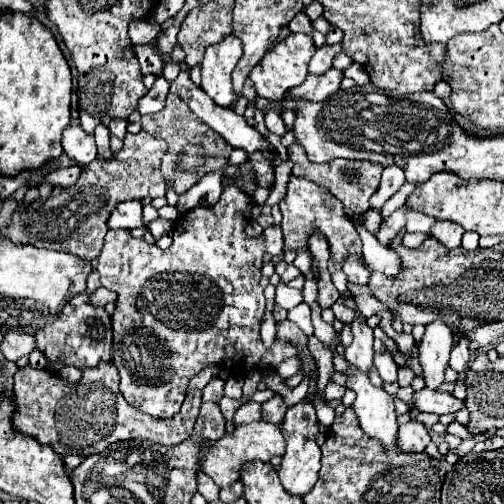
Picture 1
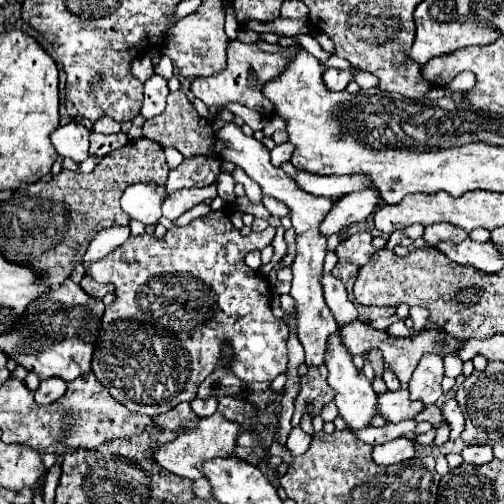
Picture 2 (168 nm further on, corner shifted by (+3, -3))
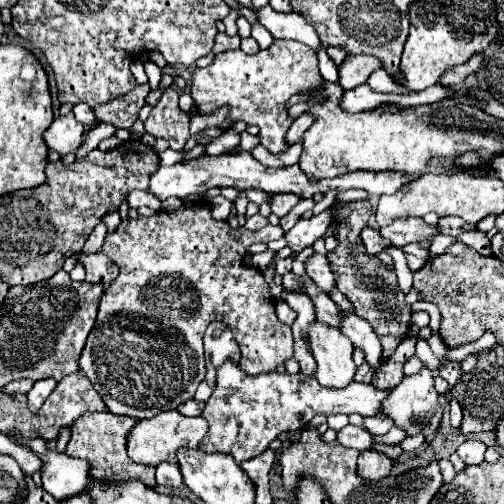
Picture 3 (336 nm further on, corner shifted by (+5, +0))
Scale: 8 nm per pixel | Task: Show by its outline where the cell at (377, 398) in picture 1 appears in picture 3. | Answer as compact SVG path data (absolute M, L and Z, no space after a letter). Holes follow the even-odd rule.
M314 321L310 325L308 339L318 363L318 369L314 373L318 383L334 389L350 385L356 375L356 363L352 361L354 347L348 337L344 337L340 329L332 329L320 321Z

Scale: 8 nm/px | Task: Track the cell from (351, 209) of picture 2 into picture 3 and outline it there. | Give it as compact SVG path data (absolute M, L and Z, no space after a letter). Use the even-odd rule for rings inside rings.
M330 207L322 211L320 215L312 215L310 219L300 219L292 231L288 231L284 237L288 241L288 247L292 247L296 253L300 253L304 247L312 245L316 239L324 237L324 233L334 225L336 209Z

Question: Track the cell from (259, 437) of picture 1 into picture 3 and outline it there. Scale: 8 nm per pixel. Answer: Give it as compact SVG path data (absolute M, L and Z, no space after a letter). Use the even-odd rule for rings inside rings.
M176 409L174 411L166 411L166 413L160 413L156 417L152 417L152 419L142 419L132 429L132 433L128 435L128 457L132 461L136 461L136 463L152 465L152 467L156 467L156 465L160 465L164 461L176 463L178 449L182 449L182 447L198 449L200 441L202 441L202 437L206 433L208 433L208 423L204 421L202 415L198 415L198 417L184 417Z

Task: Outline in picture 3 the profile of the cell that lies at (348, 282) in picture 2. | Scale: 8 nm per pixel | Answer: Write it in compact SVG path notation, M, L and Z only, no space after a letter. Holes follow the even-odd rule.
M354 201L354 203L340 203L338 215L336 215L336 237L340 245L328 253L328 261L332 267L332 273L336 275L336 287L340 293L344 293L356 307L356 313L372 323L376 335L382 341L384 355L382 359L388 359L392 351L398 347L398 339L402 333L410 327L410 305L404 301L404 293L398 287L396 273L384 269L380 259L376 255L366 255L364 245L360 241L360 231L366 227L366 217L370 217L370 203L368 201Z

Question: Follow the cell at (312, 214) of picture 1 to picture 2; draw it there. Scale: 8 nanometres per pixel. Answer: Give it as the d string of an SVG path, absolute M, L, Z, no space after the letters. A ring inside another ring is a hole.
M264 196L264 198L262 198L262 204L264 204L264 208L266 208L270 214L274 214L274 216L278 216L278 218L288 216L286 204L282 204L282 202L278 202L278 200L270 198L270 196Z

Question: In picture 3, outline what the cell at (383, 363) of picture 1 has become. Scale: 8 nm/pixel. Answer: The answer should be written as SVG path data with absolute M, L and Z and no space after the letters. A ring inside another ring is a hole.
M344 313L342 319L350 319L344 327L344 335L352 341L354 347L362 349L366 355L366 363L378 371L380 369L380 353L382 353L382 345L380 339L376 337L374 329L370 327L370 323L362 317L358 317L356 313Z

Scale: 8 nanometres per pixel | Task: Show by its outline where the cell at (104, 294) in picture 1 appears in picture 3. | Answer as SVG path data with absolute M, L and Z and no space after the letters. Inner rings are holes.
M92 253L92 255L80 255L78 257L86 269L86 279L88 283L100 283L100 285L110 285L112 279L118 275L118 267L106 257L104 253Z

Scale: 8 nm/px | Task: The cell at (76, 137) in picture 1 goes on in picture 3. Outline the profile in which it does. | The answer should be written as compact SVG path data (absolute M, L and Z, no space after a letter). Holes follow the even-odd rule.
M72 113L54 119L54 123L46 129L44 141L50 149L58 151L60 155L68 155L76 151L82 145L82 135L84 135L84 125L72 117Z

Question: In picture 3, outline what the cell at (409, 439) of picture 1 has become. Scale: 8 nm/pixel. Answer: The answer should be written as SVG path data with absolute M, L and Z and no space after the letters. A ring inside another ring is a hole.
M366 449L358 457L358 475L368 481L378 481L378 479L390 475L392 467L394 467L394 459L390 459L386 453L380 453L374 449Z

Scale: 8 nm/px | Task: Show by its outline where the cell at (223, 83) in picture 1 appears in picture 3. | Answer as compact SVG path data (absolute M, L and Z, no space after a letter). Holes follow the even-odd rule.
M276 39L268 49L256 55L246 55L242 49L218 53L212 65L196 69L192 73L190 93L198 111L204 115L222 105L230 105L228 123L242 119L248 125L258 125L260 143L272 153L282 153L288 149L288 145L284 143L284 135L292 125L292 119L286 111L286 101L302 89L316 87L318 83L320 73L316 51L300 41Z

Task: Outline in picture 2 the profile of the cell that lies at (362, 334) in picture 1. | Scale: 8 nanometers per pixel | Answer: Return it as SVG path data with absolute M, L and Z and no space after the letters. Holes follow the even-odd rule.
M324 272L320 278L320 284L324 290L324 300L326 300L326 304L328 304L328 308L334 314L338 324L350 324L350 320L358 318L356 306L348 300L346 288L342 286L342 282L338 278Z

